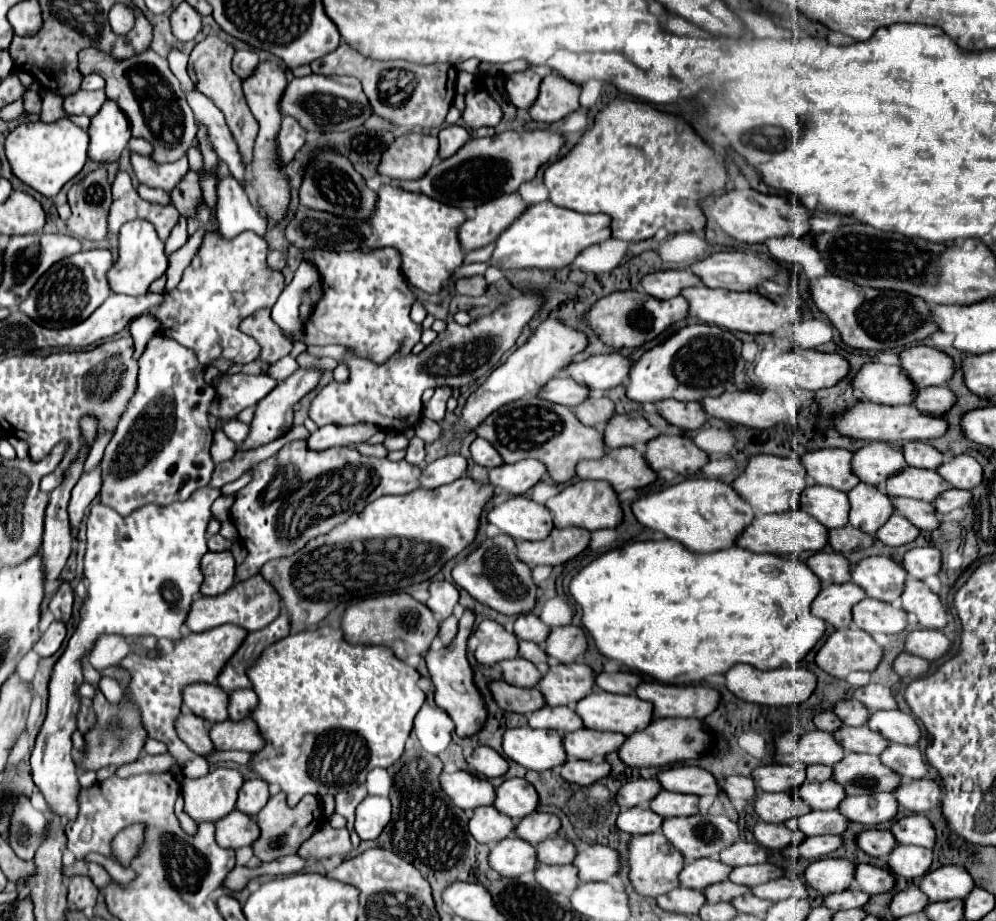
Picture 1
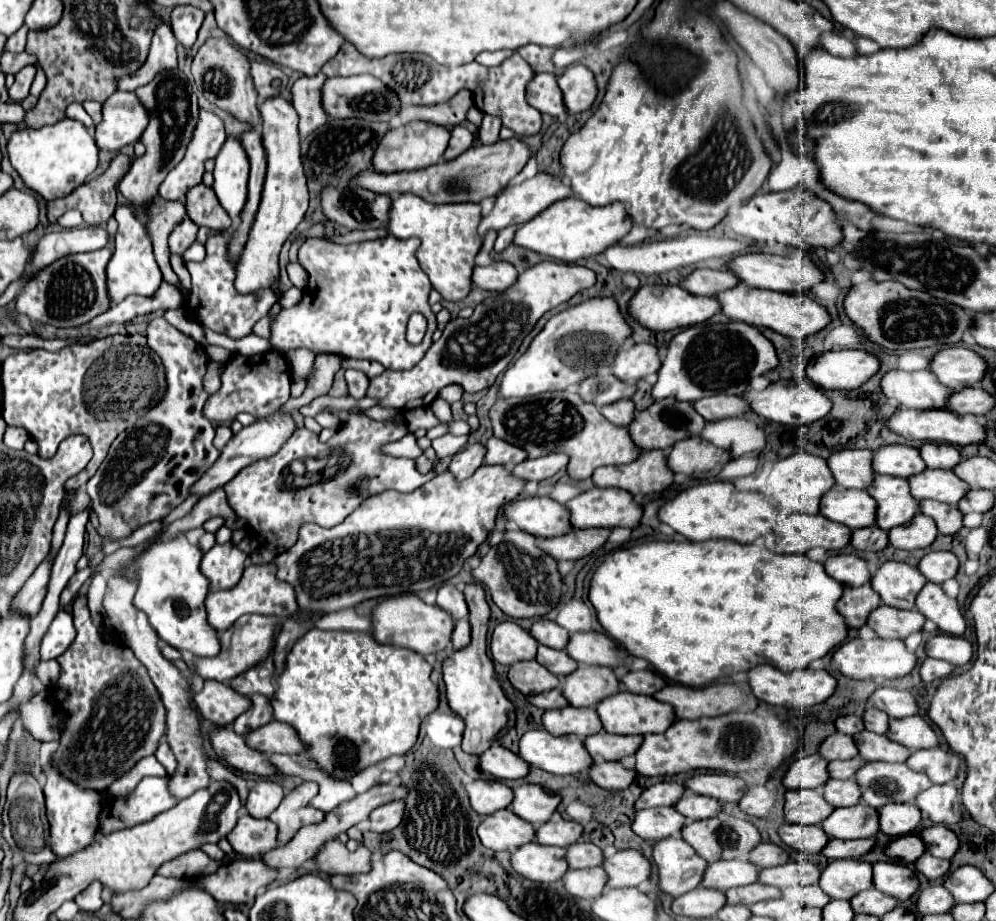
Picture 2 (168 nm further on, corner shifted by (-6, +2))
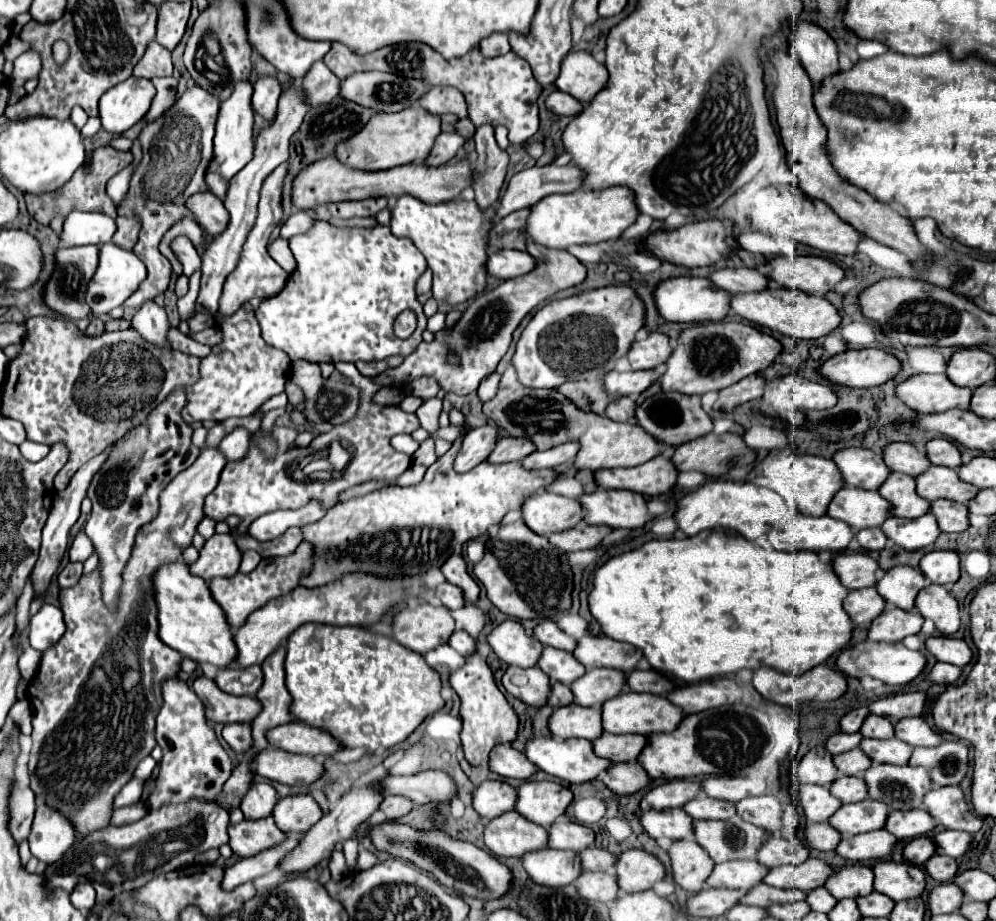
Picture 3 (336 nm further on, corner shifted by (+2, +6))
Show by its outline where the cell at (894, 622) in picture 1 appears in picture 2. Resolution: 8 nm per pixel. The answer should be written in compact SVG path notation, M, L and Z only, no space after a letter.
M881 604L875 608L869 618L867 626L875 630L879 638L899 638L905 640L909 634L919 632L925 624L925 616L917 610L899 610Z

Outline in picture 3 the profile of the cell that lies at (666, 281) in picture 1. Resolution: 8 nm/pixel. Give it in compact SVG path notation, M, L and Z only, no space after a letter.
M721 268L709 278L717 288L723 288L731 294L749 294L769 288L769 278L751 268Z

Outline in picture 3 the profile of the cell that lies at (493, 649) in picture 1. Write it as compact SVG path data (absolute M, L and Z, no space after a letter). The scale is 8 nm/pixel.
M505 620L493 628L489 634L489 644L505 664L519 668L537 666L543 652L543 644L529 636L517 620Z

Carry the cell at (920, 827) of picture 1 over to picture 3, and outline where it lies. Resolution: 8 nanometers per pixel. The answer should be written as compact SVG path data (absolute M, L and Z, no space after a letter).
M943 830L935 836L937 852L947 854L951 858L961 858L973 842L973 836L969 832L959 832L959 830Z

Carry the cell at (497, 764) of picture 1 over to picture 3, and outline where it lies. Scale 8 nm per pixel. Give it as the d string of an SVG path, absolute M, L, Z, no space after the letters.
M503 744L491 752L489 768L497 772L503 778L513 778L513 780L527 780L537 772L537 766L527 760L527 756L509 744Z

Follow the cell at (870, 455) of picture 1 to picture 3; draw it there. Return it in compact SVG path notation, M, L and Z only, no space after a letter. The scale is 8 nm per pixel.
M907 442L889 444L883 450L883 458L885 458L885 464L891 470L903 472L903 474L909 474L909 476L919 476L931 466L927 454L917 450L913 444L907 444Z

